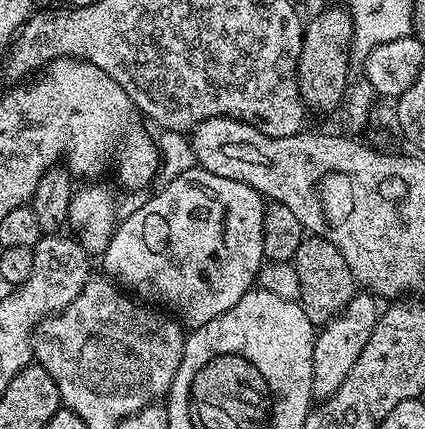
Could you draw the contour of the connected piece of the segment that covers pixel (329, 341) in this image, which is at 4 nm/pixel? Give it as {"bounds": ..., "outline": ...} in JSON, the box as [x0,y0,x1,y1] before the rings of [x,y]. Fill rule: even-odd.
{"bounds":[313,291,381,398],"outline":[[[360,291],[350,299],[348,306],[333,321],[323,322],[314,343],[313,398],[332,397],[334,391],[338,391],[338,387],[342,387],[346,375],[350,375],[350,371],[354,368],[354,363],[358,363],[358,355],[362,355],[362,350],[366,347],[370,335],[374,335],[374,327],[378,323],[381,312],[381,302],[371,292]]]}

